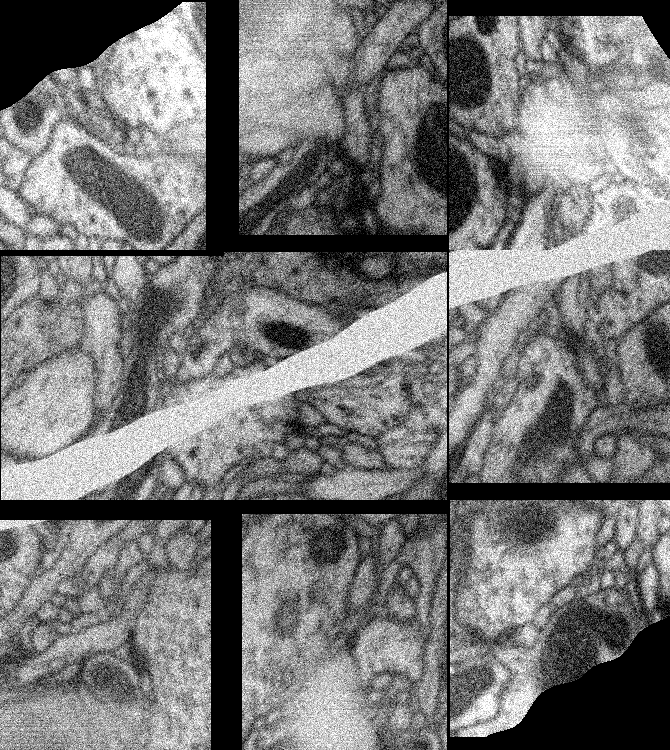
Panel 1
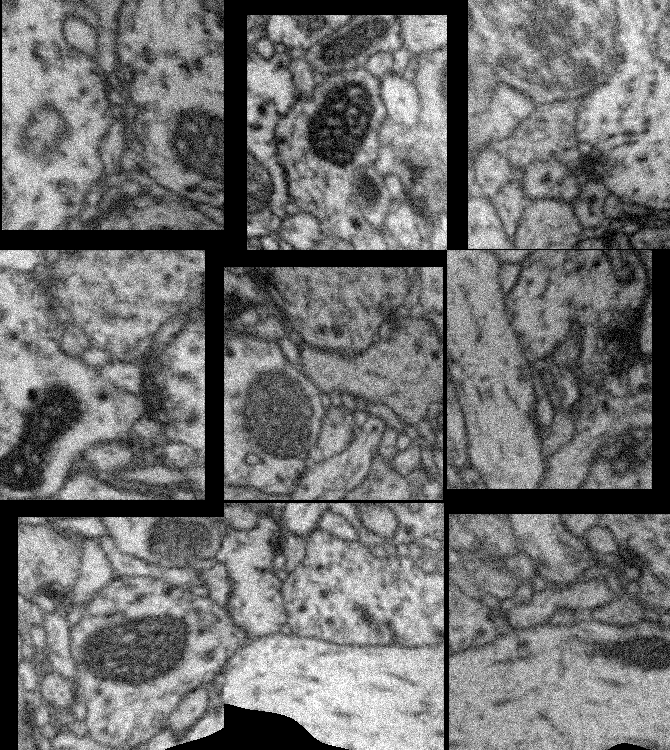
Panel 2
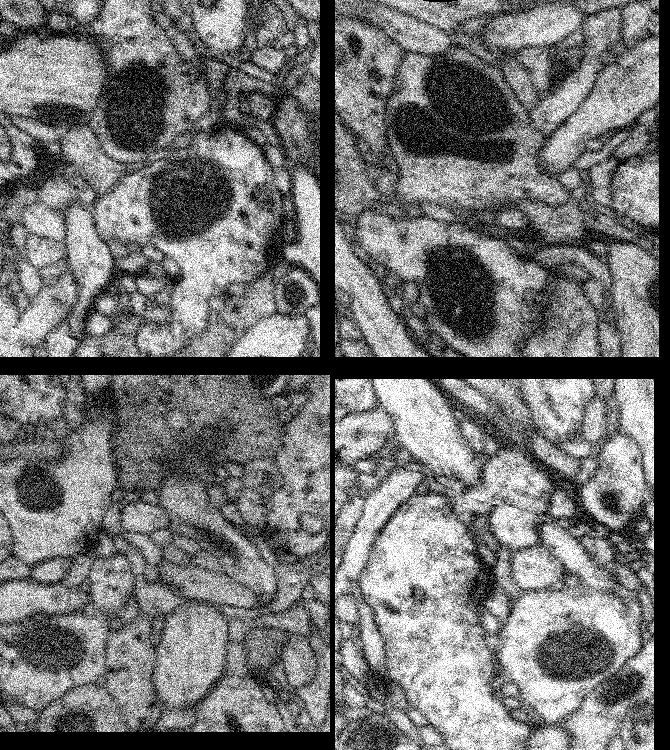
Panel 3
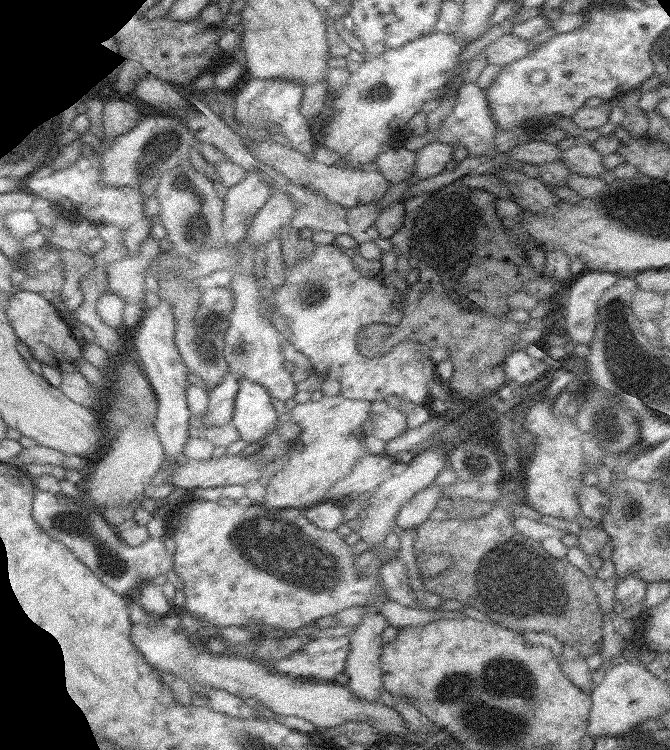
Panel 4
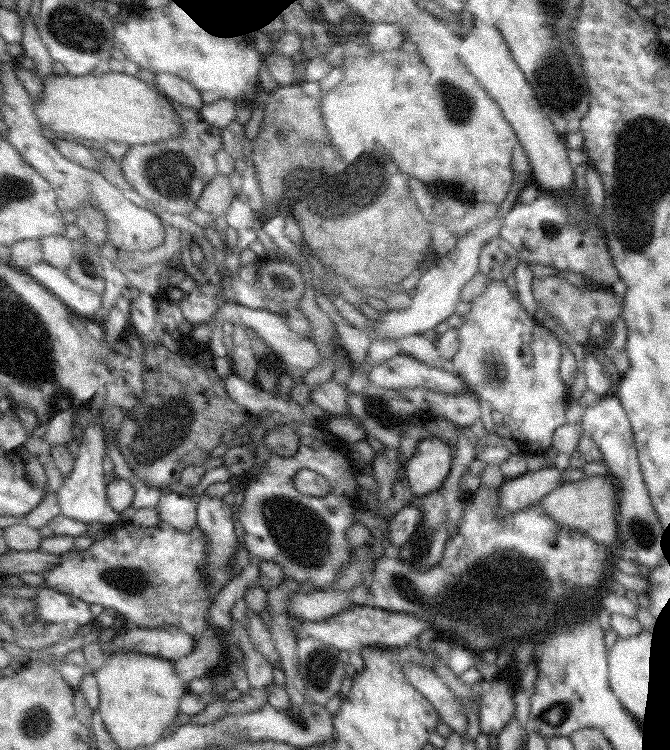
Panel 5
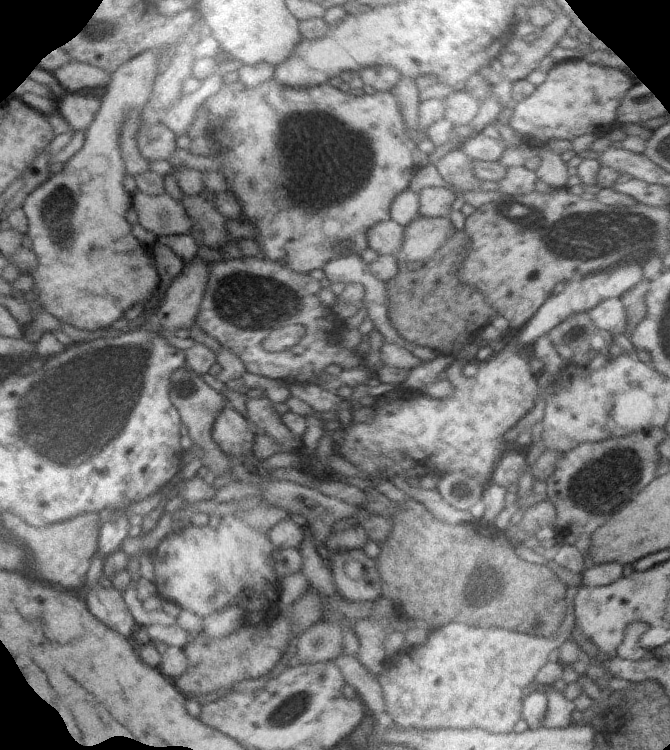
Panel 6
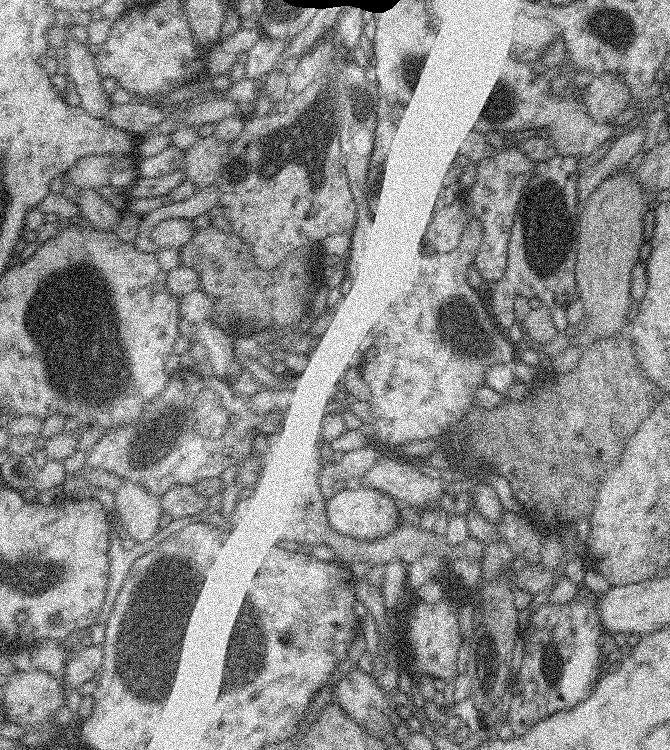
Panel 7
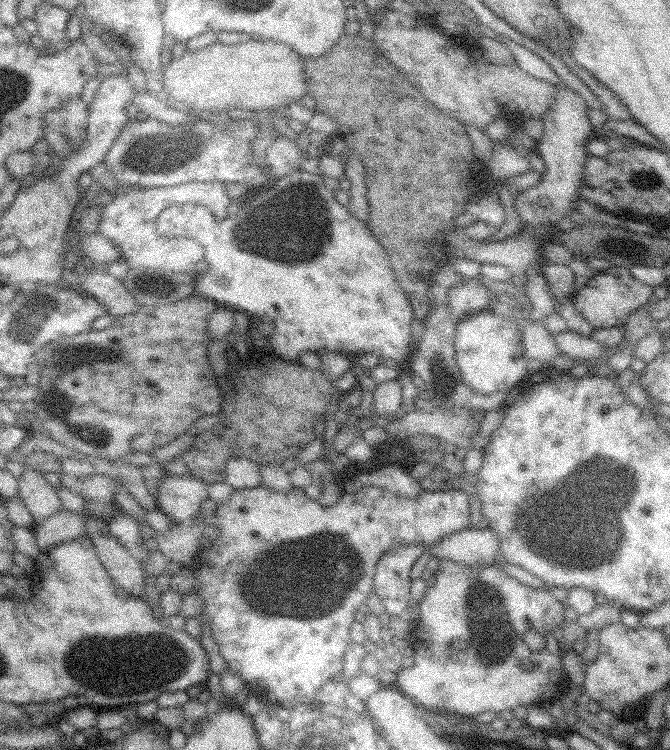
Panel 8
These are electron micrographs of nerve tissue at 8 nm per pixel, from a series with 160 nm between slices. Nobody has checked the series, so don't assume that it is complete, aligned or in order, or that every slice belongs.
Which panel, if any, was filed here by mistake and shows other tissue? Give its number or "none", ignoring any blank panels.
2

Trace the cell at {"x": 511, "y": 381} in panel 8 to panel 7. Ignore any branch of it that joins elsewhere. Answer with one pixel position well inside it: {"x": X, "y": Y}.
{"x": 366, "y": 513}

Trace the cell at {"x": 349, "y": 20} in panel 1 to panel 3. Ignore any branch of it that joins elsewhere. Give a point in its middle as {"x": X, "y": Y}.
{"x": 37, "y": 219}

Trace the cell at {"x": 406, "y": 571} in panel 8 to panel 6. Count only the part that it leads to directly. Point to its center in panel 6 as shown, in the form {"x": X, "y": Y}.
{"x": 246, "y": 301}

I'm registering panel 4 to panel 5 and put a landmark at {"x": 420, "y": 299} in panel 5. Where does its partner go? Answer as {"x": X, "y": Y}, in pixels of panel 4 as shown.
{"x": 382, "y": 539}

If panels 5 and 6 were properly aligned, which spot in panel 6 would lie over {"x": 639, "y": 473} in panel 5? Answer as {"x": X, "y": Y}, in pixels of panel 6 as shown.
{"x": 63, "y": 585}

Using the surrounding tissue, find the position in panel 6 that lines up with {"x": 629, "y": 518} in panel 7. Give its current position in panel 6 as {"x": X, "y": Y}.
{"x": 437, "y": 675}

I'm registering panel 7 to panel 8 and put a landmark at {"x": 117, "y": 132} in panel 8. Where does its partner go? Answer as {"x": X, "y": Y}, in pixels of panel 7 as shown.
{"x": 571, "y": 160}

